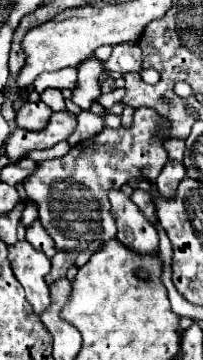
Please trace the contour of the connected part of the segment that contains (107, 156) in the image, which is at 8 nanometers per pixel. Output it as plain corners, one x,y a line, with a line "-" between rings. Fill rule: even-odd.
140,108
138,112
134,112
134,124
130,130
126,130
126,128
118,128
118,130
104,128
94,138
74,146
64,158
40,162
36,172
24,180
28,200
38,204
40,222
44,224
44,228
52,236
52,240
56,240
56,248
66,246
66,244
60,244
66,238
88,240
88,242
94,242
94,240
106,242
106,240
112,240
116,236
116,224
114,224
114,218
112,218
110,206
108,206
108,192
118,190
120,186
124,186
132,178
142,178
148,182
156,180
156,176
164,168
164,164
168,162
168,154
162,146
164,140
154,134
154,130
160,128
162,124
168,124
168,122
164,118
160,118
156,110

